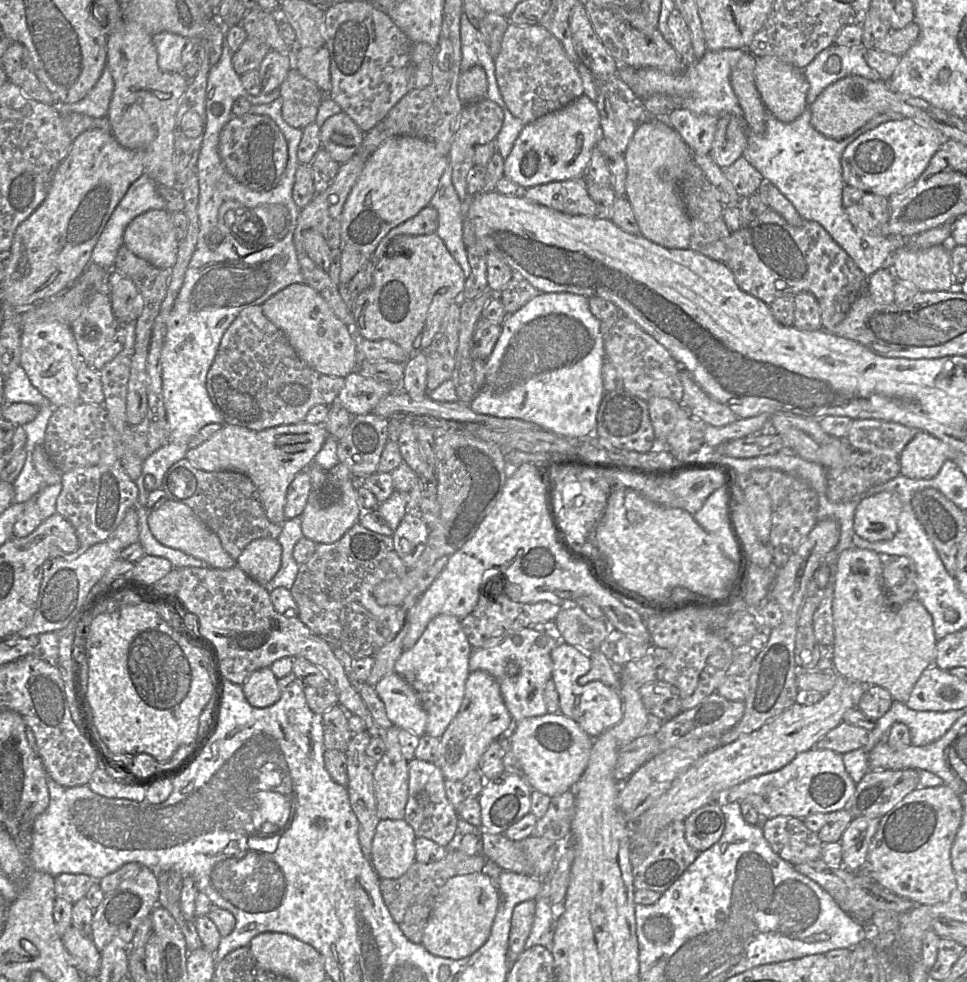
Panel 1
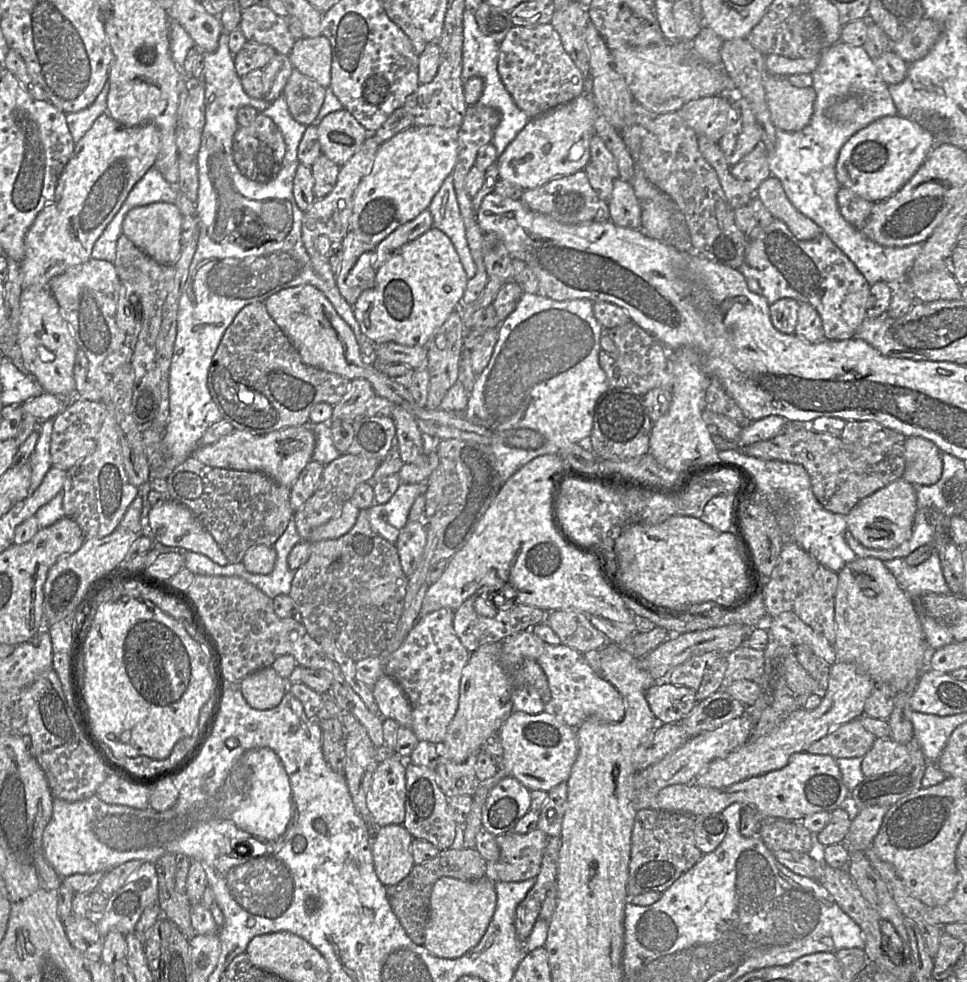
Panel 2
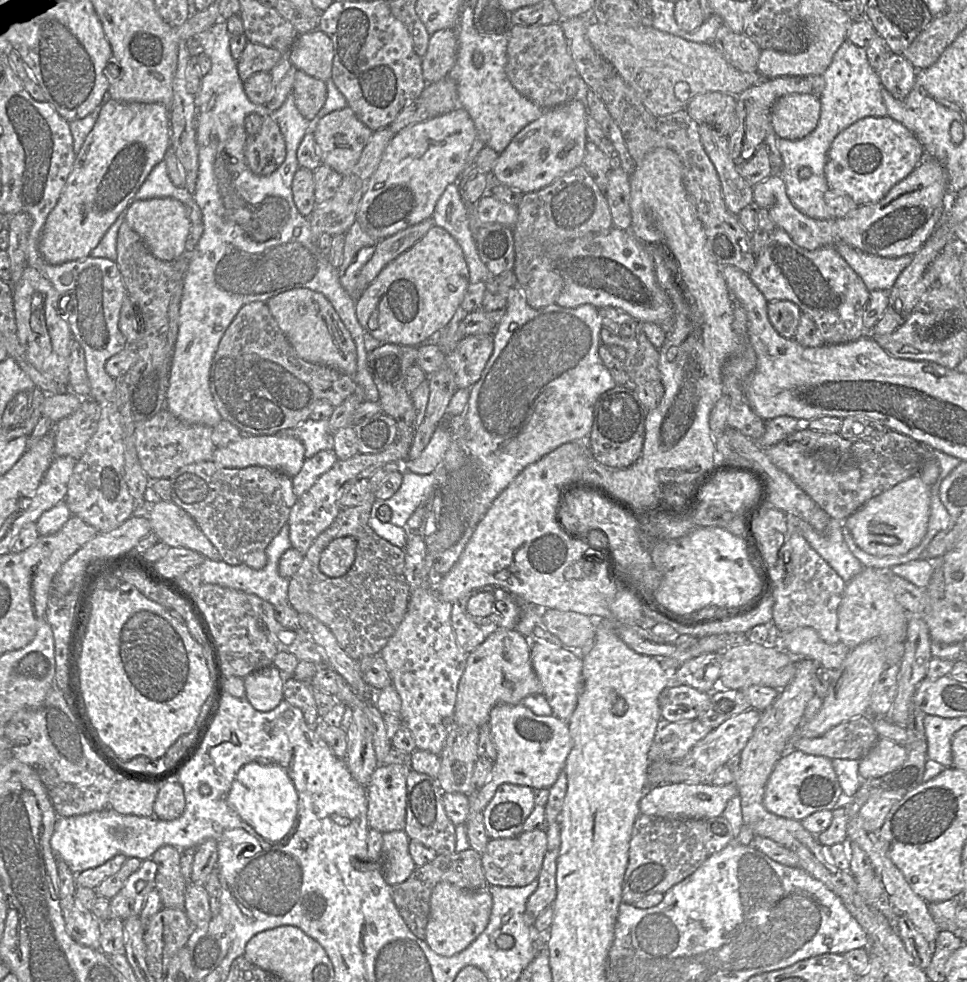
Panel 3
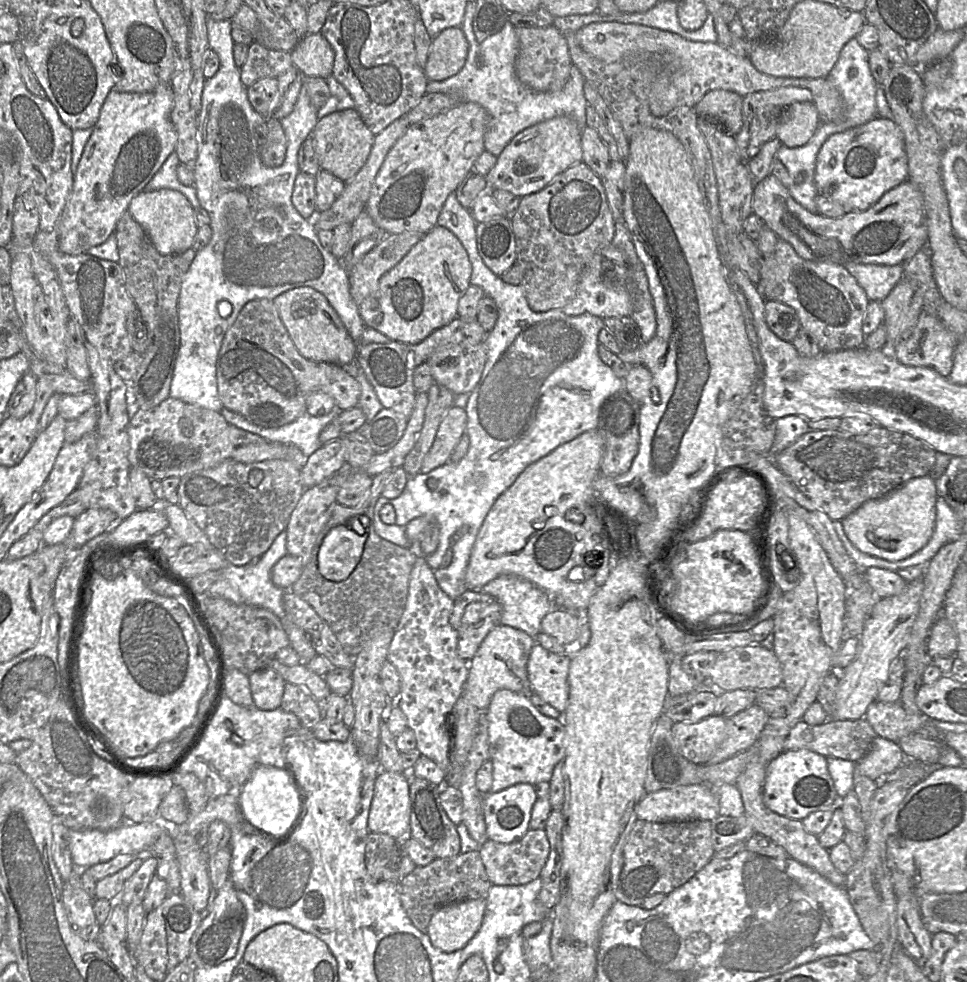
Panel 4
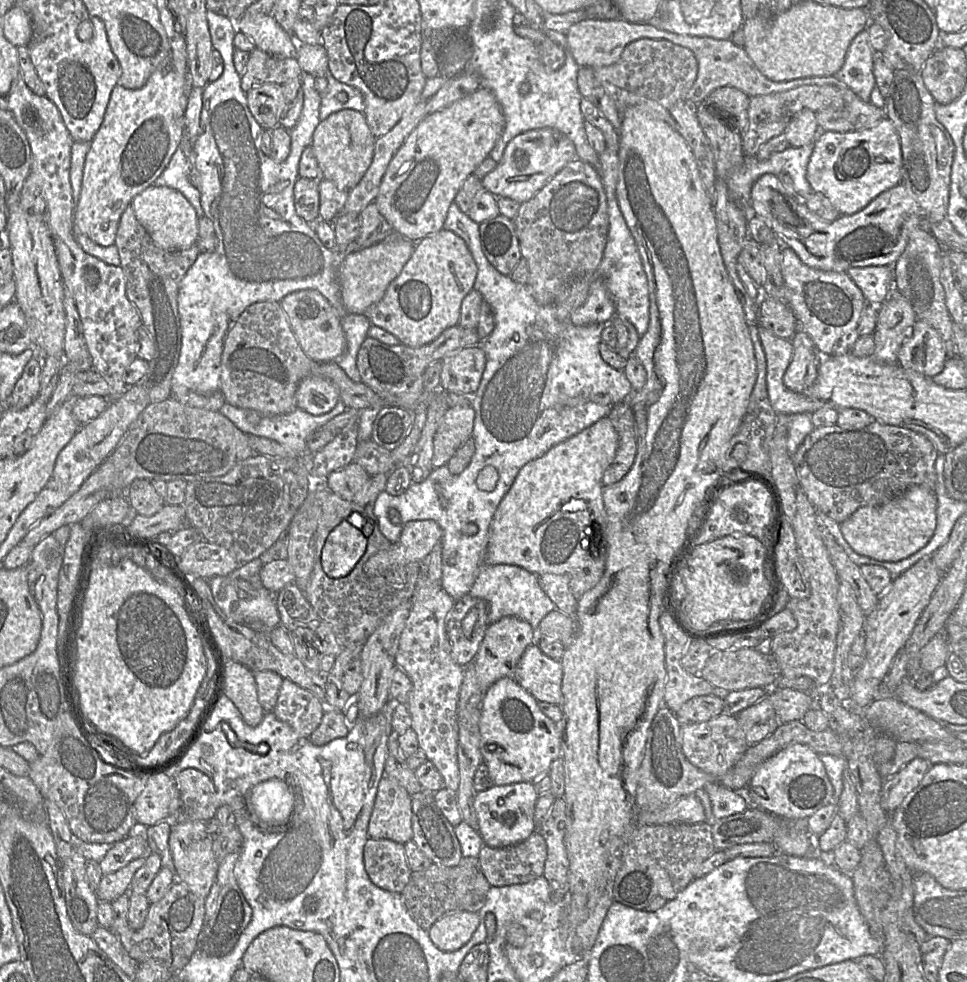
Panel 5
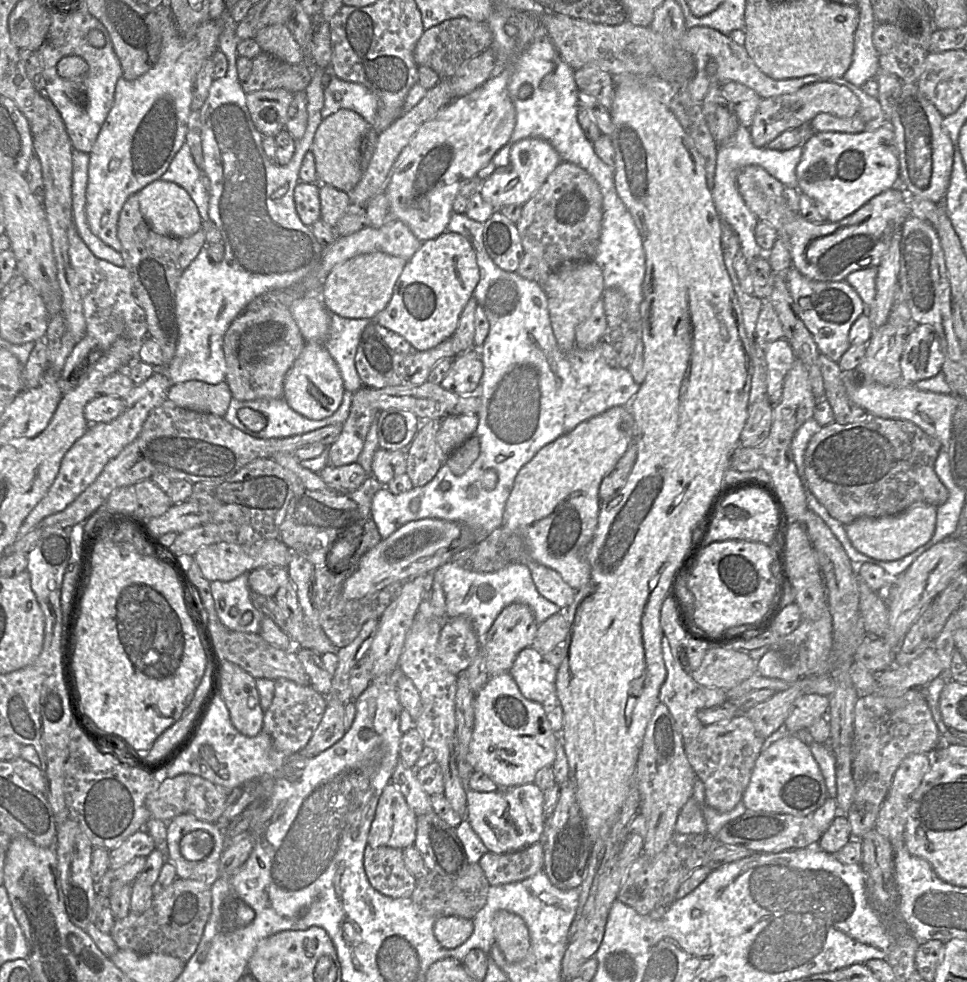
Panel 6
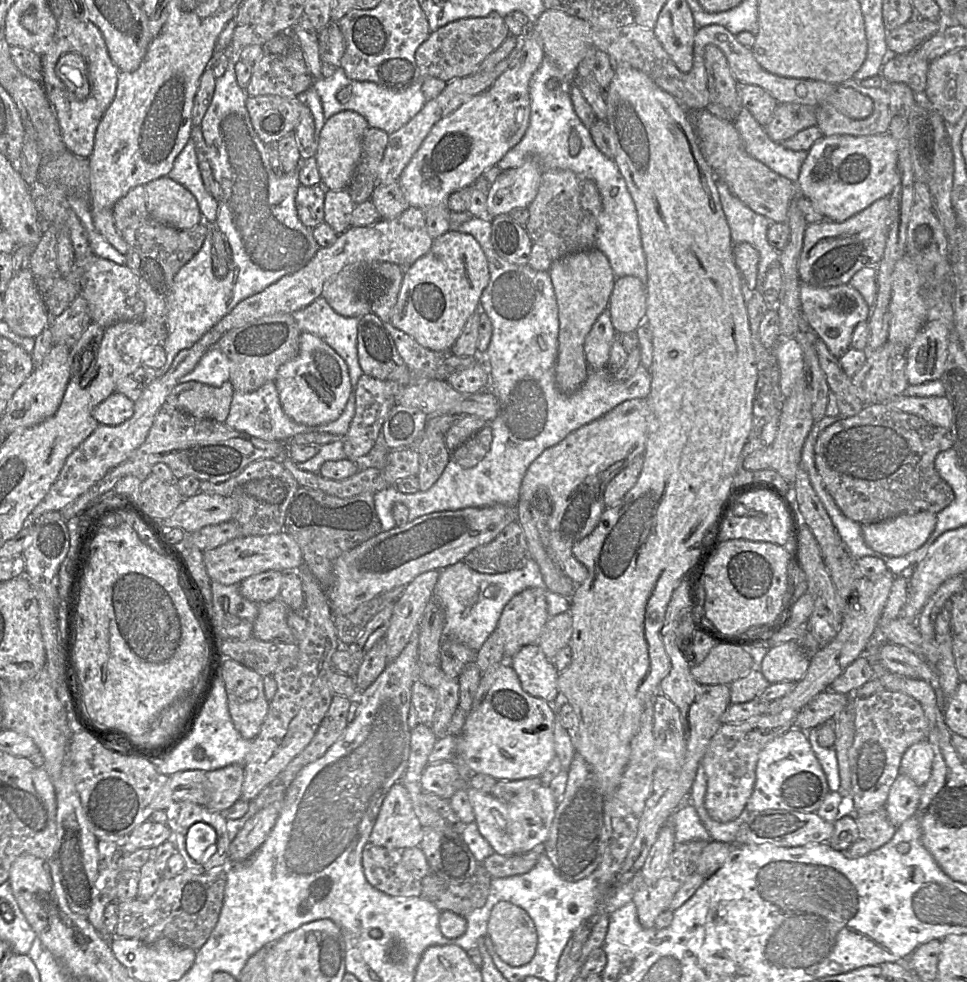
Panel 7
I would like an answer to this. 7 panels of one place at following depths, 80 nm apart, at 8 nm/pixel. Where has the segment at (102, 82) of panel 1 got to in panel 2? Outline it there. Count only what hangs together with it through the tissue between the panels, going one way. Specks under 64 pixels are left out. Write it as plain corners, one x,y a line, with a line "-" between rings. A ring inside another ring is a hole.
108,80
94,102
87,108
66,114
66,122
74,143
77,143
91,128
94,121
107,112

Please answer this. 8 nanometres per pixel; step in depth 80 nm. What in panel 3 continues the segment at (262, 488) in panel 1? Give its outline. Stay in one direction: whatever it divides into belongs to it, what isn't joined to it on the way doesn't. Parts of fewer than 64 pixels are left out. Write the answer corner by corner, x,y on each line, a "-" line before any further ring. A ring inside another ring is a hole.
243,435
241,439
215,450
211,461
225,468
246,468
262,466
295,477
305,460
305,447
296,438
286,435

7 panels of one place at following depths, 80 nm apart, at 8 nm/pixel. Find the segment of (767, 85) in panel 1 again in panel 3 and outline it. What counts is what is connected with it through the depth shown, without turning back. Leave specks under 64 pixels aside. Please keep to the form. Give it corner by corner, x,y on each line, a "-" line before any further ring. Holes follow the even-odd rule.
814,93
785,95
772,106
772,130
778,138
803,139
817,127
820,113
820,96

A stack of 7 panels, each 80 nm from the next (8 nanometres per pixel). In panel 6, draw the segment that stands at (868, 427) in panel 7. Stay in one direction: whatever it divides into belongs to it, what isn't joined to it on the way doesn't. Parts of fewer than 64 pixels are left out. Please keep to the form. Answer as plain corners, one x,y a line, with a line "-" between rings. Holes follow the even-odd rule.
867,413
862,420
848,424
840,424
834,421
822,427
811,437
808,443
804,454
804,486
807,491
815,496
816,499
827,509
832,517
838,519
845,525
862,516
883,517
894,515
904,511
916,503
921,502
938,507
945,503
949,498
949,490
940,480
935,470
936,459
943,448
943,445
938,439
927,434
916,424
907,420
886,419

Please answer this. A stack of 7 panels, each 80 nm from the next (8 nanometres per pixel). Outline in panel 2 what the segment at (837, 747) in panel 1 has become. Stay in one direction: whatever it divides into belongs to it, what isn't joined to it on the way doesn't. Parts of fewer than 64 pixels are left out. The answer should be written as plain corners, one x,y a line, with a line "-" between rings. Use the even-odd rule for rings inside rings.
855,719
812,743
807,752
830,755
835,759
864,757
872,748
876,738
865,729
859,719

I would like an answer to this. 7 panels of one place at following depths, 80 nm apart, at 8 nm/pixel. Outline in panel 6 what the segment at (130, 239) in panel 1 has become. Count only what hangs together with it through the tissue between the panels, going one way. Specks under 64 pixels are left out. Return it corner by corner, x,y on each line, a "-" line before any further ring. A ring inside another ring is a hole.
157,179
138,192
138,199
144,219
157,234
184,238
202,229
196,204
182,187
173,182

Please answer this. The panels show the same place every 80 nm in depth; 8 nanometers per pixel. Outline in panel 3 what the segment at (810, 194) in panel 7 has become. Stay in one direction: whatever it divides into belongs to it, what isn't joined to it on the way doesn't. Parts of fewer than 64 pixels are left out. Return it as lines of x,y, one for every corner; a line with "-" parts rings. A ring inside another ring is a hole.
889,116
868,117
834,139
827,155
825,177
831,190
850,196
858,206
870,205
882,200
925,157
921,142
903,124

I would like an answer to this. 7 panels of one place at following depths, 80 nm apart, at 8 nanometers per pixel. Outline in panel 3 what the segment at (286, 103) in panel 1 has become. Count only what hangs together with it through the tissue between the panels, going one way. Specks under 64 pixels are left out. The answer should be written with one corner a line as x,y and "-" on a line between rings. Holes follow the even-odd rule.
297,70
292,94
299,112
306,119
315,122
327,99
327,84

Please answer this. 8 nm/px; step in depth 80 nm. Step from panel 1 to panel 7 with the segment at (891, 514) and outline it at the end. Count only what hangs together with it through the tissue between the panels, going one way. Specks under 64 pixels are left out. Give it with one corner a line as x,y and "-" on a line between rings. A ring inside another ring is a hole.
920,511
862,524
868,547
886,556
903,556
922,546
934,531
937,514

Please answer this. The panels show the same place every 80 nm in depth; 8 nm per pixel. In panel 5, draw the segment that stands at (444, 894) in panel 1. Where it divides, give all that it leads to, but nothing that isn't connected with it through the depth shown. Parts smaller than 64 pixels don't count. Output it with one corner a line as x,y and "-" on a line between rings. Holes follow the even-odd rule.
458,911
438,919
428,935
438,949
452,952
470,940
478,925
478,912

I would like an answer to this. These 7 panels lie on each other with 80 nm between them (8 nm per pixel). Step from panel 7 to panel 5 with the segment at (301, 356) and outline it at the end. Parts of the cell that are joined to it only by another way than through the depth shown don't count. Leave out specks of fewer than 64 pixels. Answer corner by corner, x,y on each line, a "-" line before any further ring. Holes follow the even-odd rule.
320,377
304,378
295,394
297,408
319,416
330,412
340,400
338,388

